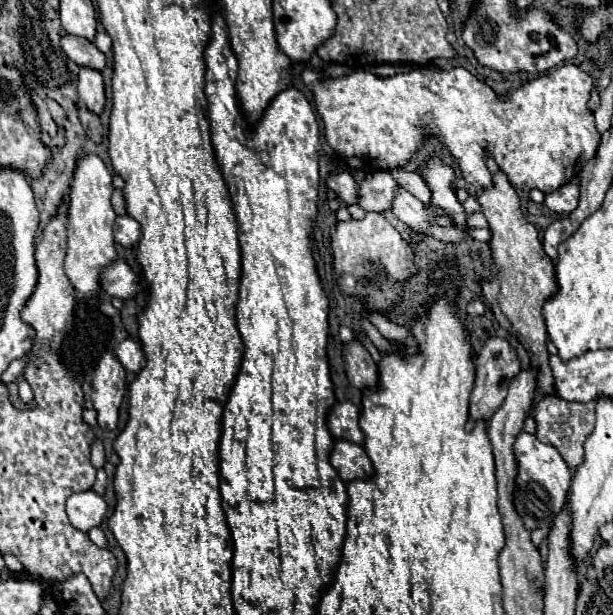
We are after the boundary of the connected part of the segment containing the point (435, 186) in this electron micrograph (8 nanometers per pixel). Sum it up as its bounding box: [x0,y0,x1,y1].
[419,153,473,233]

